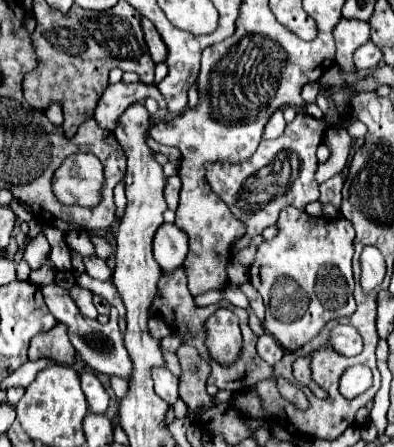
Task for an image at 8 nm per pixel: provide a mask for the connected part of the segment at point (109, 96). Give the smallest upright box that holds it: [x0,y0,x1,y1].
[93,83,165,131]

